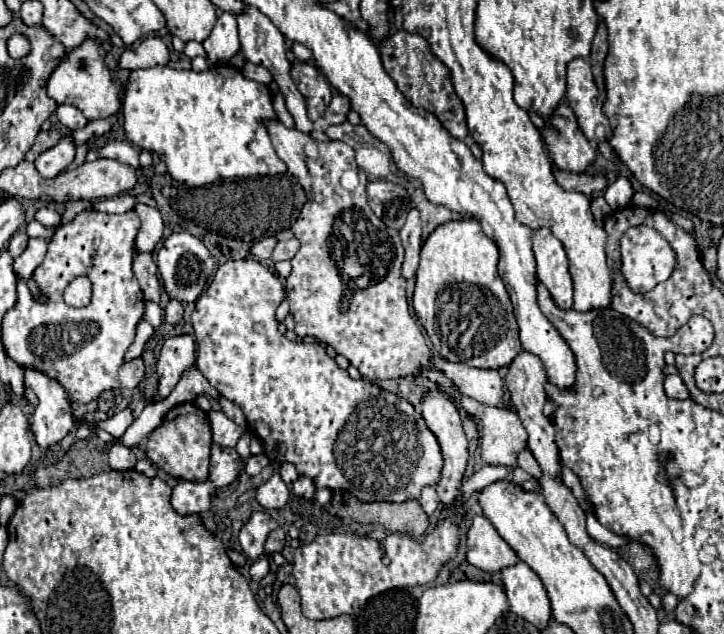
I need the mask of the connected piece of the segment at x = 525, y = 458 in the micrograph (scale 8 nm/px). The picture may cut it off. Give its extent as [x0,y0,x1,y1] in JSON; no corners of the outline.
[518,448,540,478]

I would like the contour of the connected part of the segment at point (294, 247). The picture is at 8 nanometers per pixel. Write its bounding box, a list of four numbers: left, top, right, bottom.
[270,238,298,262]

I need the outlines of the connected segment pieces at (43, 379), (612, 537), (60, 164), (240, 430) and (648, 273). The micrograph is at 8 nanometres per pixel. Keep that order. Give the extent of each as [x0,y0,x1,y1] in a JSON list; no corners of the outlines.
[[24,370,74,448],[586,512,628,548],[34,138,76,178],[208,412,246,448],[620,228,678,292]]

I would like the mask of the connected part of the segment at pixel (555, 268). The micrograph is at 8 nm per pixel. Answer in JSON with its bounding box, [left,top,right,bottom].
[534,228,572,310]

